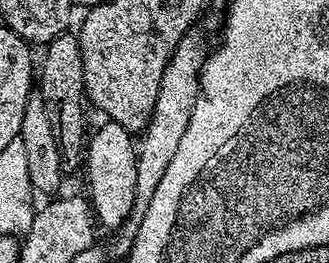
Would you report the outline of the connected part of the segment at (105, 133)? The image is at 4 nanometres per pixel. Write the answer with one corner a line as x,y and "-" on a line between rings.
108,120
97,130
89,135
86,140
86,168
88,164
88,192
90,203
95,219
105,224
111,230
119,229
120,225
128,219
134,206
136,197
136,183
138,182
138,170
136,169
136,157
138,155
137,145
134,143
133,133
128,132
118,122

